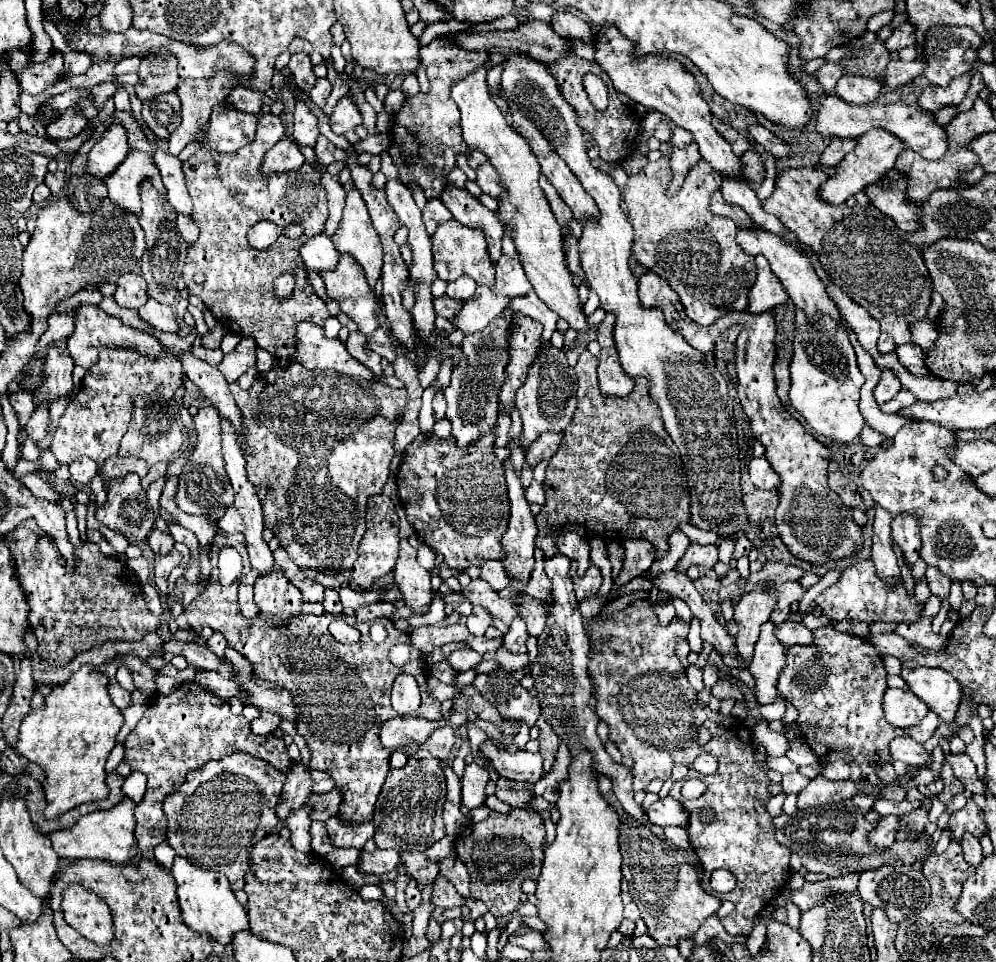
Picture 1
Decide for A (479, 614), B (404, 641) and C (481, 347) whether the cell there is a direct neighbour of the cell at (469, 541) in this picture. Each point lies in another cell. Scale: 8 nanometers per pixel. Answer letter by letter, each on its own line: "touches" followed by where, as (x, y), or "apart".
A: apart
B: apart
C: touches (470, 442)

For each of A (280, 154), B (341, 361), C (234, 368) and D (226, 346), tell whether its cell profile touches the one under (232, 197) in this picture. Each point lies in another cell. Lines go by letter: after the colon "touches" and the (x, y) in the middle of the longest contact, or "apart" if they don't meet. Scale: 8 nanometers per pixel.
A: touches (276, 172)
B: touches (295, 332)
C: touches (251, 338)
D: touches (234, 332)

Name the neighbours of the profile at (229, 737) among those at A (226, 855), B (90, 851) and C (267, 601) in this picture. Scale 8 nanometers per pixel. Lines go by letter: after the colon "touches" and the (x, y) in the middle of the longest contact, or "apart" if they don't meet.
A: touches (205, 764)
B: touches (134, 831)
C: apart

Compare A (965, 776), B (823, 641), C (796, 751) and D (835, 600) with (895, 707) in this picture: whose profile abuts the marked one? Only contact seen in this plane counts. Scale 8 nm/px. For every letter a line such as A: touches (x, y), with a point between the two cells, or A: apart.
A: apart
B: touches (884, 713)
C: apart
D: apart

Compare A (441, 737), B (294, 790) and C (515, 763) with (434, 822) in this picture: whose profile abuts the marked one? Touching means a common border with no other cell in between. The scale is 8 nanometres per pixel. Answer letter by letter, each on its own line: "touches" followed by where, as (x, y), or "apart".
A: touches (431, 754)
B: apart
C: apart

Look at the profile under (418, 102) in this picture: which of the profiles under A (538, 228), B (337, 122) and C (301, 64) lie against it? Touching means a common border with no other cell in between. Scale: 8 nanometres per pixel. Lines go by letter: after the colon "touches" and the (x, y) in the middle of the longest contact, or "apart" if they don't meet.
A: touches (458, 106)
B: apart
C: apart

